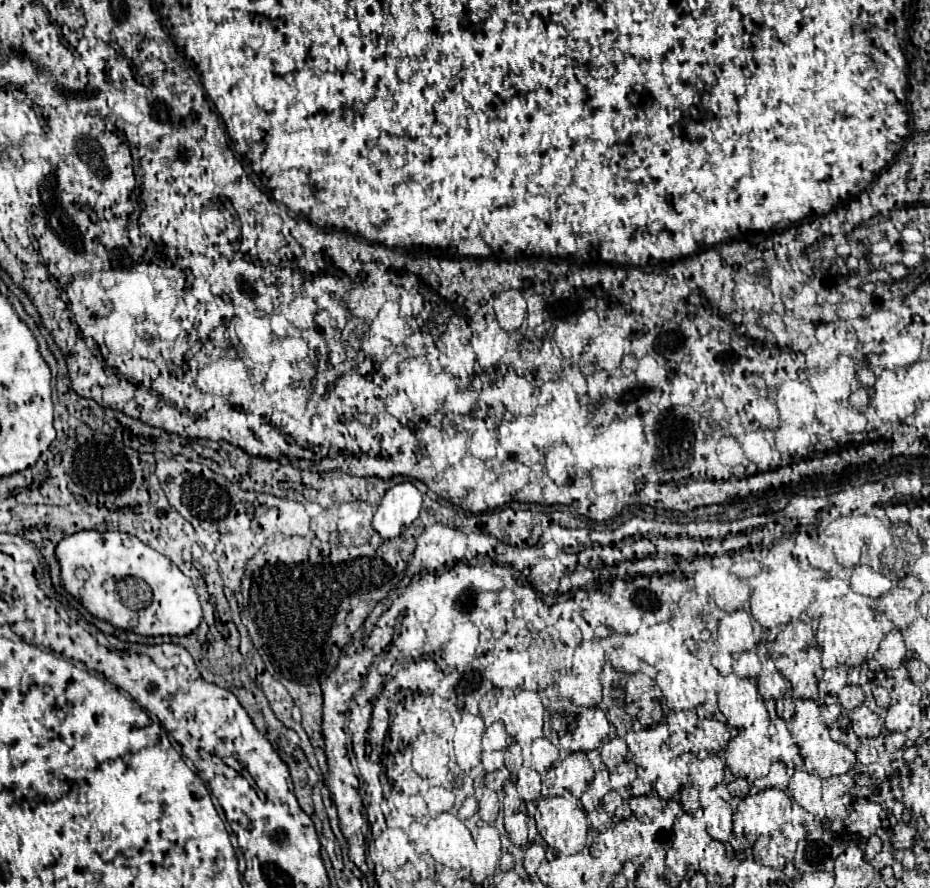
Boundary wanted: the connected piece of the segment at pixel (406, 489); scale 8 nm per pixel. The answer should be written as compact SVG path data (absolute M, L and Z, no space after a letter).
M402 482L392 486L376 514L374 514L374 530L382 538L396 538L404 528L408 528L420 514L422 508L422 494L410 482Z

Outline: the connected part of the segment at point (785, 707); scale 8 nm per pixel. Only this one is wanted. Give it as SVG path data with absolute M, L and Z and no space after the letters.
M783 698L776 701L777 714L784 720L789 720L795 713L795 703L792 698Z

